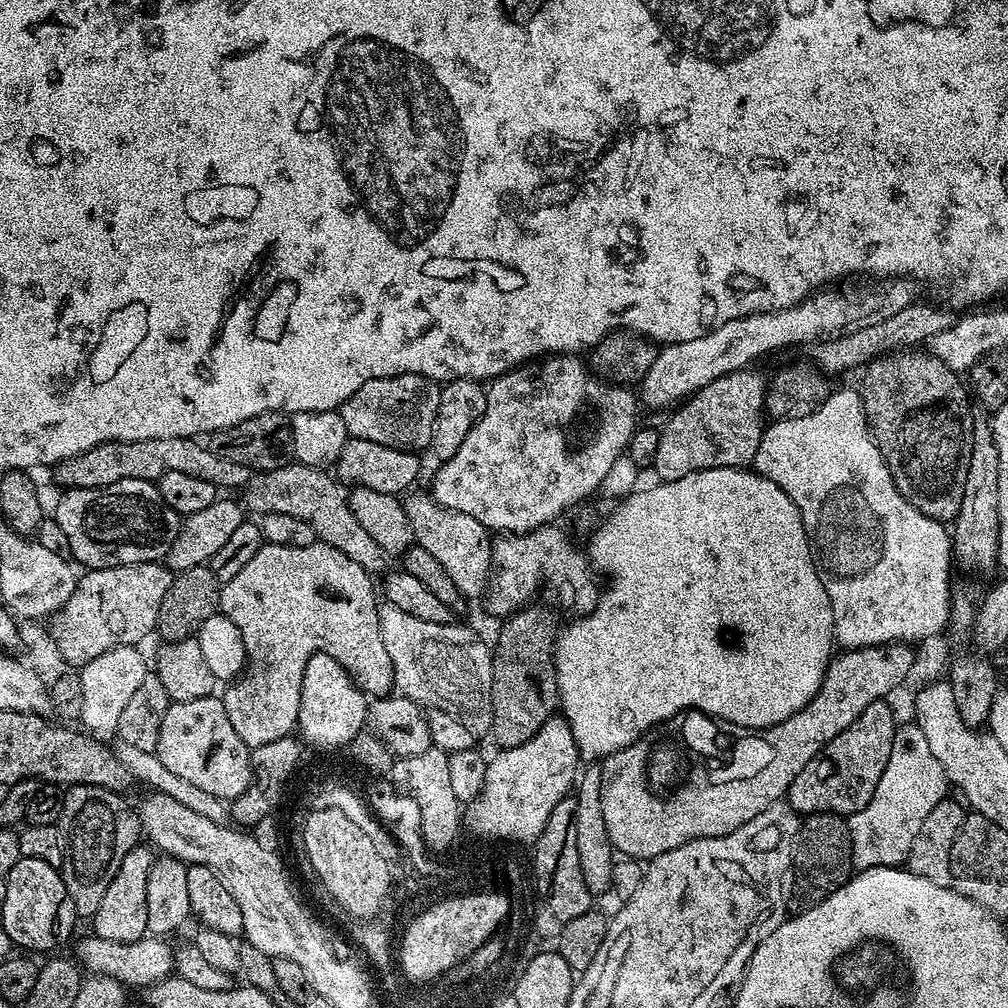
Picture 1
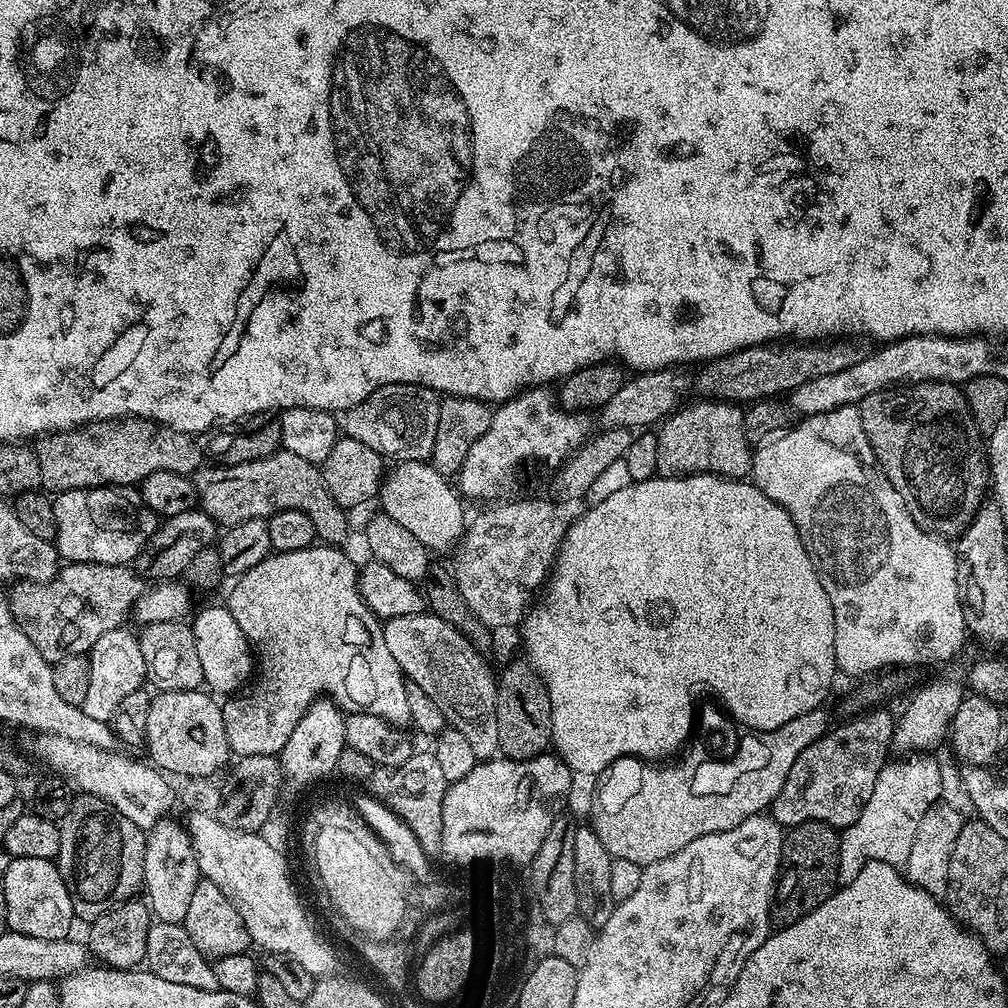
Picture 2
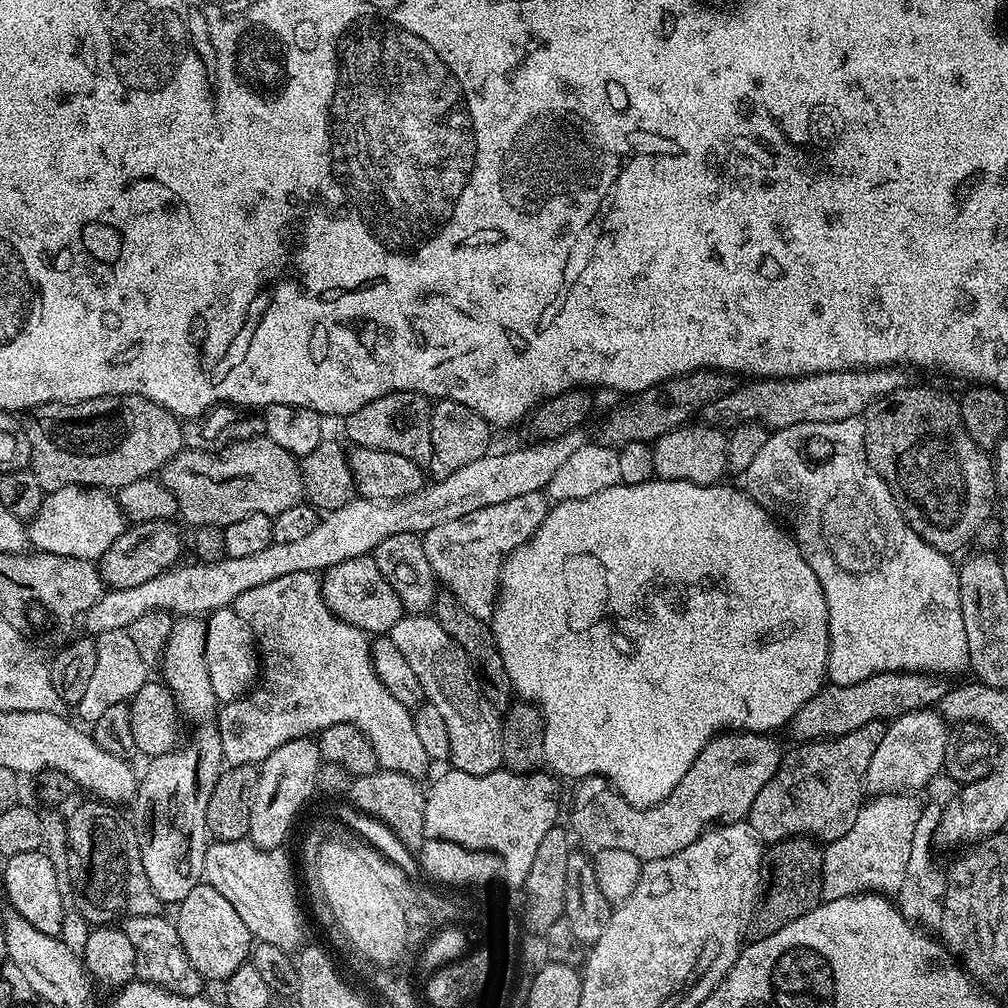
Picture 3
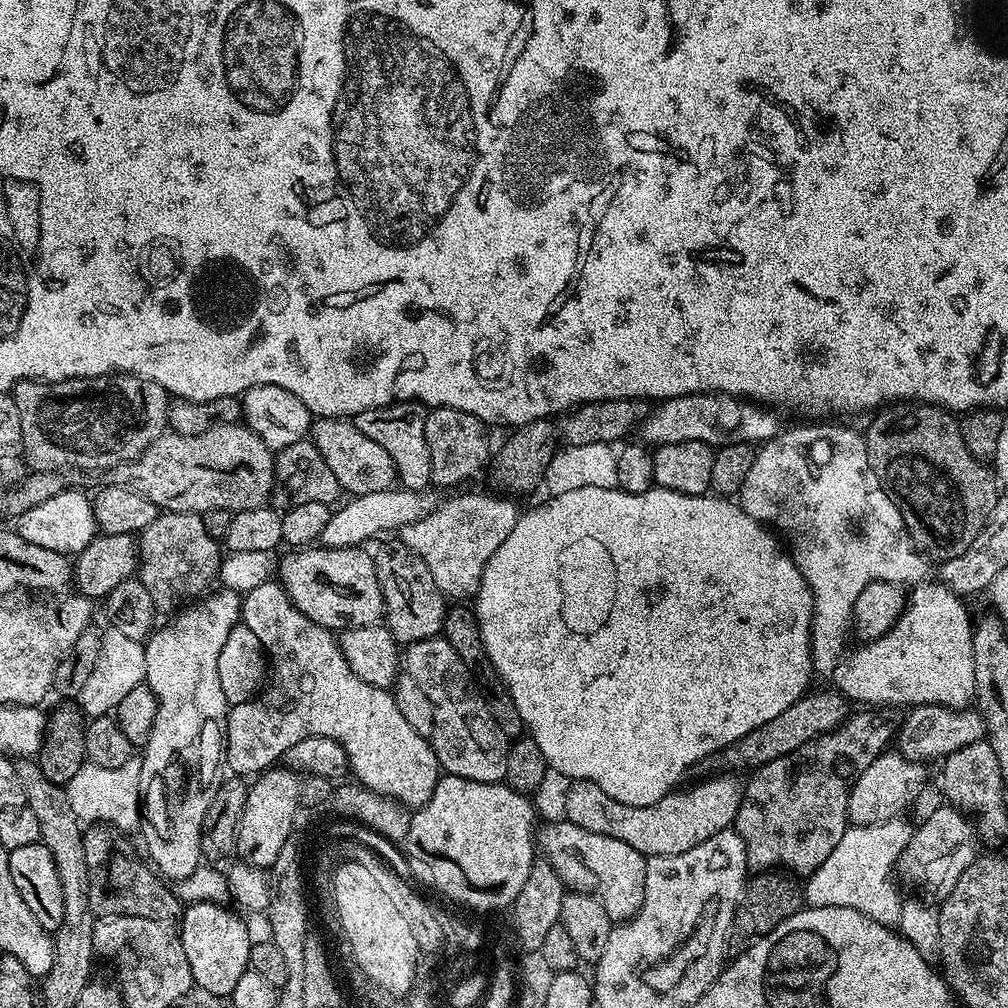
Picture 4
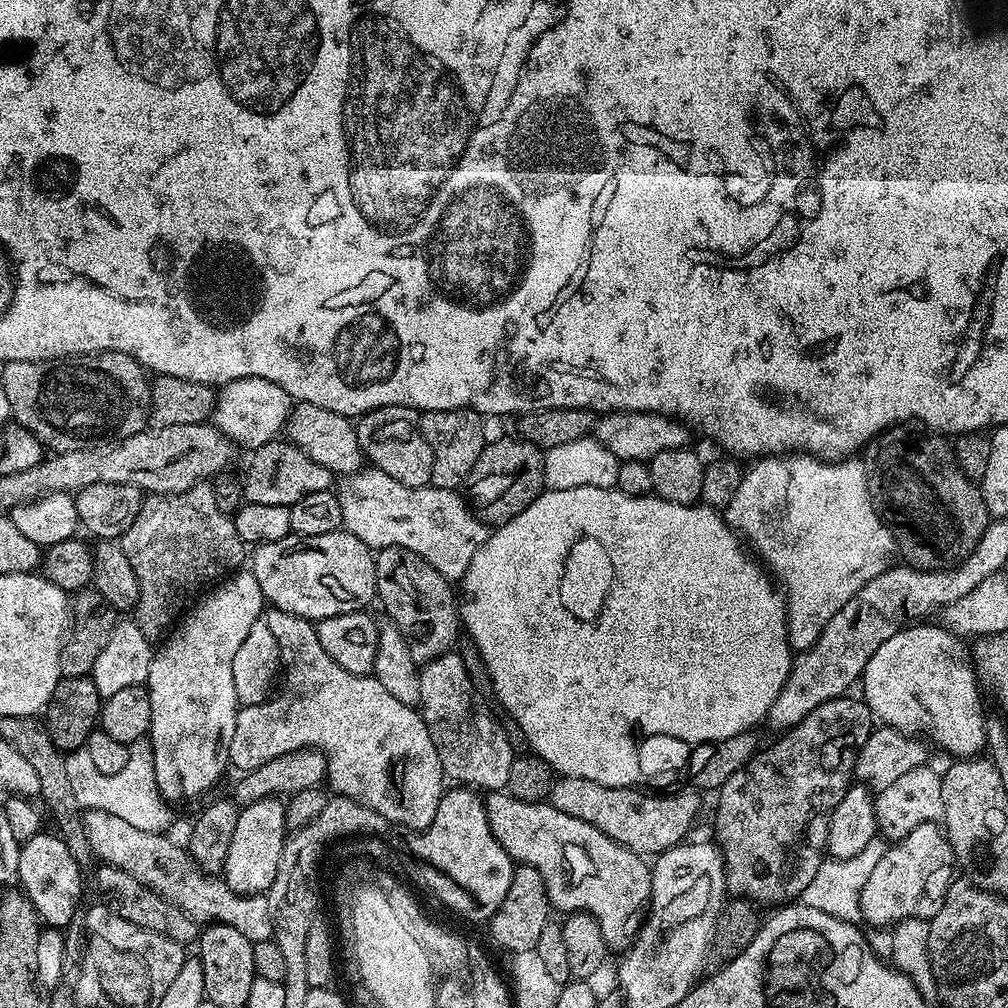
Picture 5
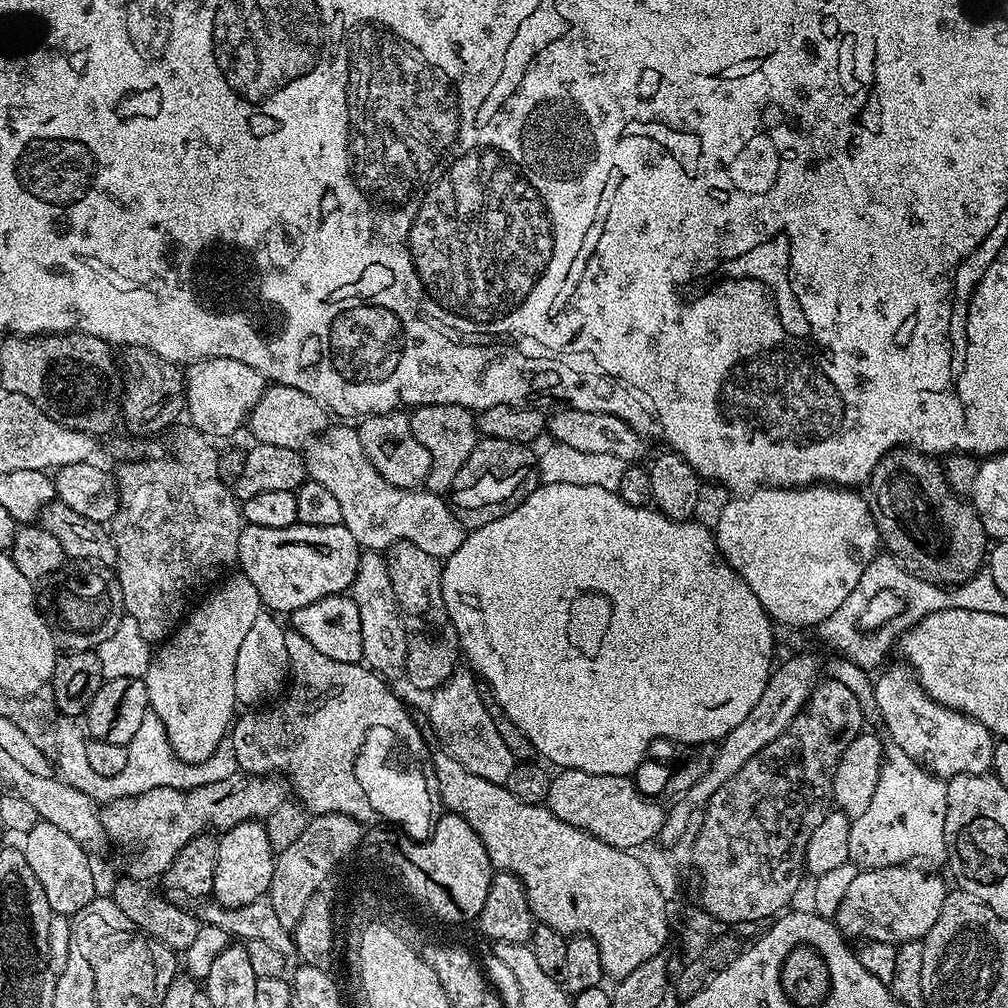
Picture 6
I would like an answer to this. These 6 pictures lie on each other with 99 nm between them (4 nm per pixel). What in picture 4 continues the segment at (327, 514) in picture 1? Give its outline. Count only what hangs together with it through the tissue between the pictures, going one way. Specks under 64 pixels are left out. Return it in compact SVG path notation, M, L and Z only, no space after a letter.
M217 422L202 434L182 435L167 431L135 460L109 468L104 478L108 484L135 490L154 502L160 510L203 514L212 509L226 509L235 514L242 510L263 507L269 501L276 486L276 457L273 449L268 448L260 436L250 431L247 425L240 422Z

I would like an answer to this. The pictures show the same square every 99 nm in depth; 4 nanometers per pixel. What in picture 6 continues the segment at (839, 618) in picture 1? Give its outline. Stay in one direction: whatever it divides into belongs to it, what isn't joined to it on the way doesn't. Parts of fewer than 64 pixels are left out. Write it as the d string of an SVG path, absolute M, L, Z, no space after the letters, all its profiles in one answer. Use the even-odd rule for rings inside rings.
M761 486L745 491L743 494L733 495L728 501L726 510L722 510L722 518L718 518L714 529L716 549L724 557L725 562L742 577L746 582L746 586L750 586L750 590L754 590L758 602L762 602L762 606L777 625L785 624L788 628L808 628L810 626L812 628L817 622L827 619L832 611L838 610L842 602L846 601L846 596L850 594L852 588L862 578L864 568L871 564L877 555L876 544L878 548L881 543L880 534L876 531L876 524L872 520L869 501L865 497L863 500L856 492L859 491L849 490L844 486L809 486L807 488L769 488ZM881 671L879 673L881 676L877 675L874 680L875 711L880 712L881 718L884 719L884 724L888 727L889 734L892 735L891 743L901 747L906 754L919 761L935 777L951 778L962 774L985 774L991 769L996 745L992 731L982 726L977 720L971 720L969 716L955 712L953 708L934 702L923 690L917 690L915 687L912 689L910 685L903 684L894 673L883 672Z

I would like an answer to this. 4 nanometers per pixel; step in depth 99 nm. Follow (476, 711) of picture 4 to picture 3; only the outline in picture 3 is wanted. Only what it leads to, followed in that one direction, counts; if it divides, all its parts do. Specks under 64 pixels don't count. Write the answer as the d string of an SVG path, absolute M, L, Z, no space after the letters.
M431 614L401 616L390 635L394 646L398 646L406 663L413 668L418 682L422 682L427 703L438 706L442 713L446 734L450 736L451 767L457 772L479 776L501 771L504 763L500 733L502 716L497 708L486 702L486 694L482 694L476 671L470 666L466 654L462 654L462 646L438 626L436 617Z

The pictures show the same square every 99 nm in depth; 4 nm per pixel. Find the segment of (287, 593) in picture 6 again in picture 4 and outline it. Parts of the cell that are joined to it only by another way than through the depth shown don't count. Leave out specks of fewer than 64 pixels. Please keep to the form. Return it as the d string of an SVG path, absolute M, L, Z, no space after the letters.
M312 546L307 550L297 551L284 565L279 565L278 580L284 585L288 596L294 602L296 608L314 622L318 622L323 628L343 630L357 628L367 624L381 623L384 614L384 599L376 573L376 562L371 555L364 553L363 547L355 548L326 548Z

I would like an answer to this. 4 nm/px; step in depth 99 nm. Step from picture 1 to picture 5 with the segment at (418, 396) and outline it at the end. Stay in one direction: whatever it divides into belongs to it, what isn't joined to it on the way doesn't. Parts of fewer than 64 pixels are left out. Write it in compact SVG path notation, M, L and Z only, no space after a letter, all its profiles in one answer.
M386 406L366 412L355 421L356 437L367 463L402 482L402 486L426 488L432 483L434 454L420 429L421 413L415 408Z

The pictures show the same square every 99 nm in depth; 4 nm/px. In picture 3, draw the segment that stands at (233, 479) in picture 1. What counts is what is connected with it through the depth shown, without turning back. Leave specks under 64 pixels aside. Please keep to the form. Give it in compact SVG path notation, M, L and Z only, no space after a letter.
M99 396L98 398L94 398L93 400L82 400L79 404L44 404L44 416L48 416L48 424L27 424L23 425L26 438L29 439L30 446L32 447L32 458L30 463L30 469L34 474L35 478L38 478L38 483L40 487L44 488L45 493L53 492L54 490L62 490L66 486L74 486L75 484L79 484L82 488L102 488L105 490L119 490L122 486L130 486L130 482L138 482L142 478L146 478L147 476L152 476L153 474L159 473L165 464L168 464L176 455L181 452L181 449L185 447L186 444L186 432L182 427L180 429L181 421L173 414L170 410L166 410L162 406L158 406L154 402L150 402L146 399L145 396Z

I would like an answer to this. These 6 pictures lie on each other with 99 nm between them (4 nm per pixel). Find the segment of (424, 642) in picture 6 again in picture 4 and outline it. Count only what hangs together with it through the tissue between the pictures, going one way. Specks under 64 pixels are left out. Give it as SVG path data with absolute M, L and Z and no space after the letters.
M389 540L392 541L374 552L376 573L384 599L383 619L386 621L386 627L401 646L429 640L431 636L440 636L444 626L446 597L438 590L434 574L430 574L430 566L426 566L426 562L422 562L422 558L414 554L414 550L407 548L403 540Z

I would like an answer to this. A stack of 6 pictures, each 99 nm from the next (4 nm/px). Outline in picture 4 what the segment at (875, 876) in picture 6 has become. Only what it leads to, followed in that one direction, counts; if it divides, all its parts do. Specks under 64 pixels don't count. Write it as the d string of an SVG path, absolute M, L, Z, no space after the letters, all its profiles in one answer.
M941 806L934 814L923 817L913 831L910 842L904 853L900 855L898 876L901 881L913 884L917 893L923 894L929 901L943 902L958 886L958 878L962 878L962 870L970 866L978 855L978 836L974 824L959 808Z

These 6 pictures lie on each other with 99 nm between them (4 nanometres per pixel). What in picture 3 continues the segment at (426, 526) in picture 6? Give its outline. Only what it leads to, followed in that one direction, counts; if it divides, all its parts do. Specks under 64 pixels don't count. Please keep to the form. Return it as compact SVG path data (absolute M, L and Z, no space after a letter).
M535 492L510 498L510 502L498 502L498 506L474 510L474 514L454 518L454 522L442 522L423 533L426 562L430 562L437 581L452 592L474 618L491 621L504 561L542 526L549 507L545 493Z

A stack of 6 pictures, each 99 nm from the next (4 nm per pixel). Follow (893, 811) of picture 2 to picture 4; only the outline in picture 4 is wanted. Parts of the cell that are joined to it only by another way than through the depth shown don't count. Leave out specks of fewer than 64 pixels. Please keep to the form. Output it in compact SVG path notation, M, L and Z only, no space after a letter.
M904 818L849 826L830 858L803 881L803 903L809 908L842 906L858 910L858 914L895 929L902 918L902 893L896 889L896 875L900 855L906 850L913 831L913 825L908 825Z

